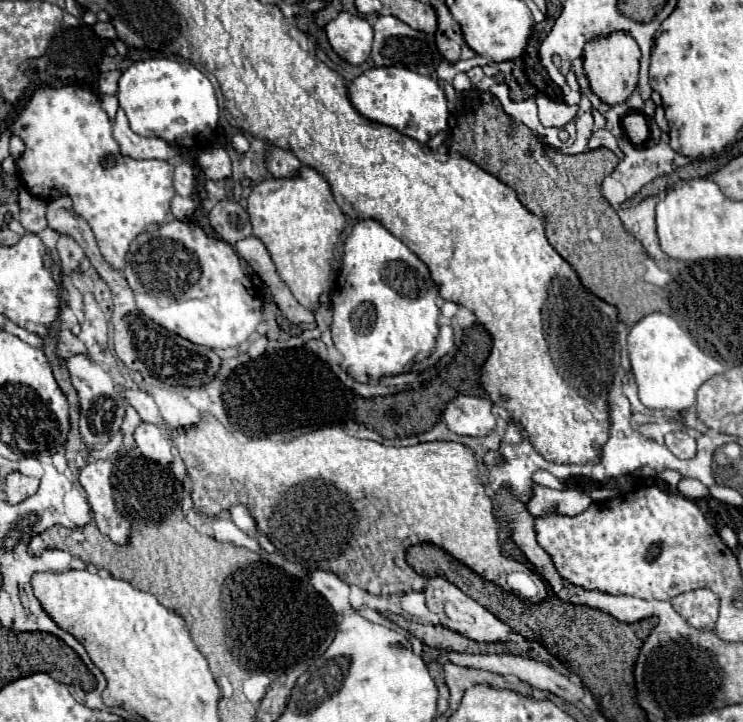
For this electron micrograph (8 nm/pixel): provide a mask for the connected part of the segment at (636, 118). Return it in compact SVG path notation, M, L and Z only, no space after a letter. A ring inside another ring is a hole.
M628 113L622 118L622 126L626 136L637 146L643 146L649 139L648 120L642 113Z

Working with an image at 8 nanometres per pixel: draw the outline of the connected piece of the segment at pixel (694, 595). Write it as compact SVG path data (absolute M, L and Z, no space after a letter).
M709 589L681 593L671 599L673 609L695 629L711 631L719 615L719 599Z

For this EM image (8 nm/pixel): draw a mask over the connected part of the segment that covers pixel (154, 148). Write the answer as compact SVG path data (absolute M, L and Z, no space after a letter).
M123 109L117 111L113 135L121 147L121 153L133 159L165 159L167 161L177 155L177 151L167 141L157 137L141 137L133 133Z

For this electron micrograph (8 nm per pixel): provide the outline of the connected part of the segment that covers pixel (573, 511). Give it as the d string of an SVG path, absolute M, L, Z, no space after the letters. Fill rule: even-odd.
M535 485L533 497L529 501L529 513L533 517L547 517L547 515L579 515L583 513L593 501L579 489L565 489L555 491L549 487Z

